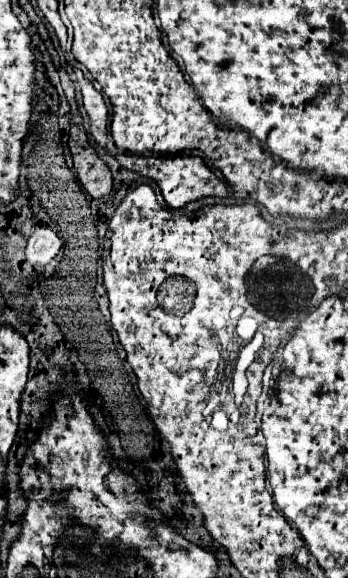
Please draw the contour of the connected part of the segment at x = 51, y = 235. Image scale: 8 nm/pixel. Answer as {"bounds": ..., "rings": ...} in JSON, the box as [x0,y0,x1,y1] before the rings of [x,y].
{"bounds":[25,228,61,266],"rings":[[[37,228],[27,240],[25,256],[33,266],[47,266],[61,250],[61,238],[49,228]]]}

